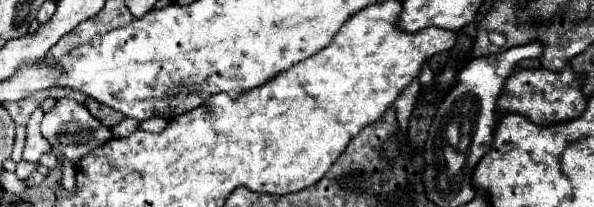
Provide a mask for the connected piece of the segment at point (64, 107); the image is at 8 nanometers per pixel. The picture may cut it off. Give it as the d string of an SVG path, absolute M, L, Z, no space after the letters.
M62 98L56 102L56 106L52 110L48 110L42 118L42 136L58 150L62 152L72 164L78 164L88 152L92 152L94 148L104 146L108 140L112 140L112 128L104 126L100 120L96 120L88 108L76 100L70 98Z

